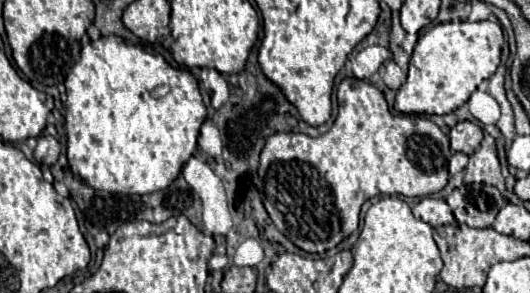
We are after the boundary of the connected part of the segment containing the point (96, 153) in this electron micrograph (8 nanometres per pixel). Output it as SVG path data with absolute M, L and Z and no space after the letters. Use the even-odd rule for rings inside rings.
M110 35L82 47L78 63L66 77L66 135L68 163L82 181L108 193L146 195L166 189L180 173L182 165L194 155L200 125L206 119L198 81L190 71L174 69L158 53L144 51Z

